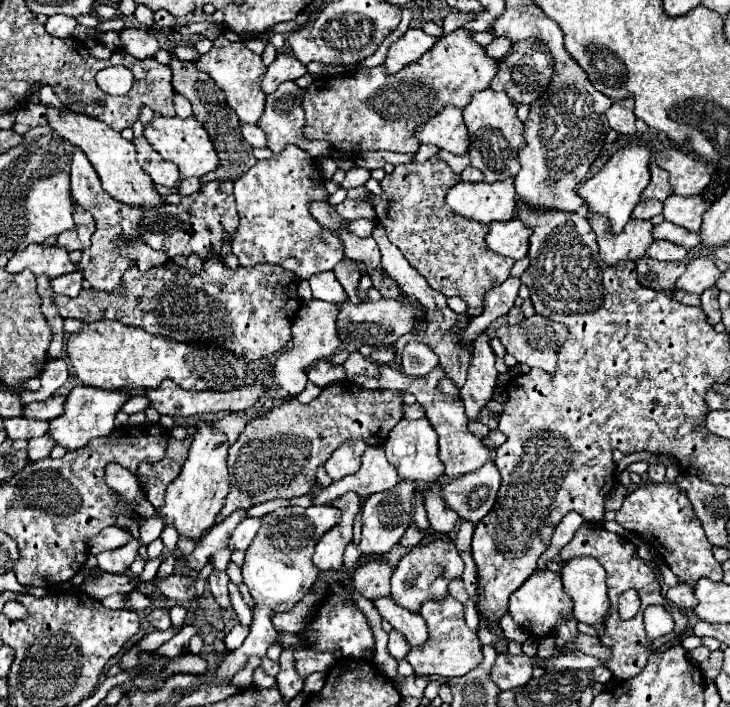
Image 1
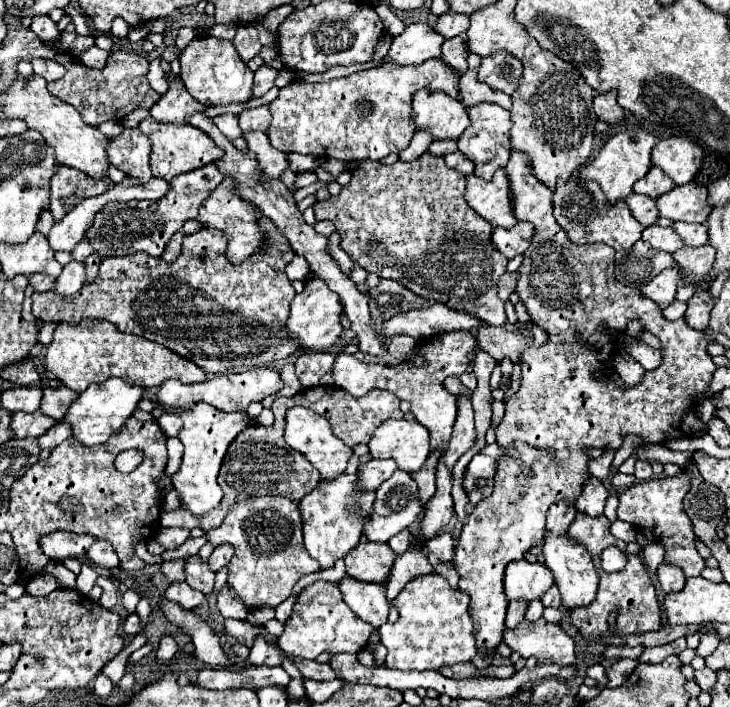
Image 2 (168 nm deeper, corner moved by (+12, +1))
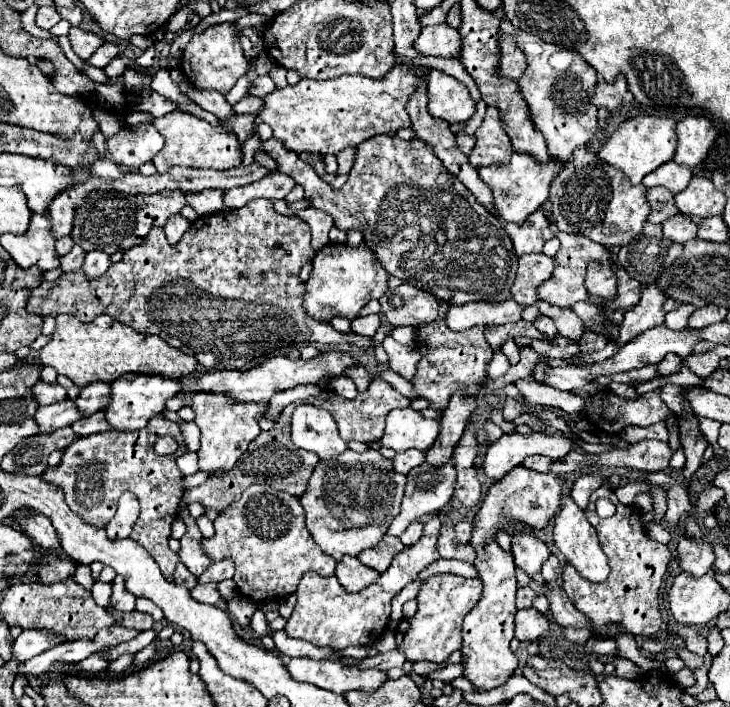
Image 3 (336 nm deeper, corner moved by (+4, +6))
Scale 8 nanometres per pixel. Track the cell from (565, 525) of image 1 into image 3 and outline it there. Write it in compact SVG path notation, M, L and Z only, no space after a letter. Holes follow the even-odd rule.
M600 470L578 476L578 480L574 482L574 486L572 486L572 490L570 490L570 494L572 494L574 502L576 502L582 510L586 510L590 494L592 494L596 488L600 488L604 480L606 480L606 476L604 476Z

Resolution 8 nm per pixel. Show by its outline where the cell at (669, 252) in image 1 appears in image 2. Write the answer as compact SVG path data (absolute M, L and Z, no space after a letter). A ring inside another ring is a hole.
M646 227L642 231L642 239L646 243L650 243L654 249L658 251L666 251L666 253L676 253L684 243L680 241L680 237L670 229L670 227Z

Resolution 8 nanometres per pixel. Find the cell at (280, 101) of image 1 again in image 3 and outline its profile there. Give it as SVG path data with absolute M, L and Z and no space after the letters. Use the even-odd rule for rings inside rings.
M244 96L240 102L236 102L232 108L236 114L256 114L262 106L262 100L256 96Z

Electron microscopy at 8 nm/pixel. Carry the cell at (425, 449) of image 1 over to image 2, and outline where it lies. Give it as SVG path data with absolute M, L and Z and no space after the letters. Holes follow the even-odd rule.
M388 419L368 443L374 459L394 459L400 471L416 473L430 455L428 431L418 421Z

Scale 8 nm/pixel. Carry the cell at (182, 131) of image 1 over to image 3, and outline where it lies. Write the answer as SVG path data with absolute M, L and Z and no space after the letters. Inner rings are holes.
M174 110L162 118L156 118L154 128L164 136L164 148L152 158L152 164L160 174L170 170L172 166L190 166L190 168L214 168L214 170L228 170L242 164L242 146L236 136L228 134L226 130L212 128L206 120L196 116L184 114Z

